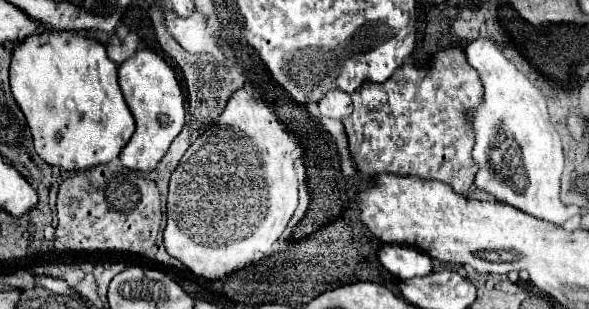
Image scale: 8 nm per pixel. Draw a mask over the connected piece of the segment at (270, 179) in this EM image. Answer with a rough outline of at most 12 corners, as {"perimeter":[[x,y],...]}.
{"perimeter":[[236,90],[170,176],[168,254],[224,282],[298,206],[296,136]]}

